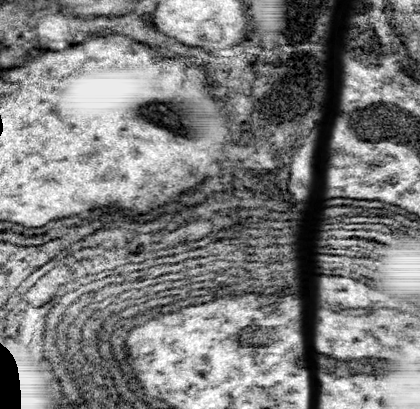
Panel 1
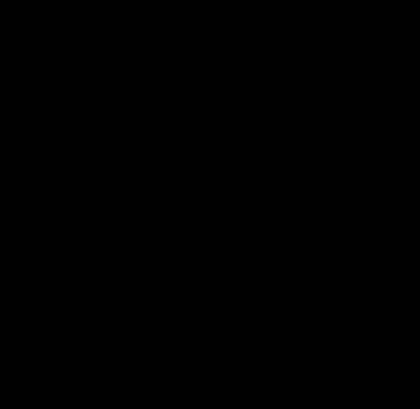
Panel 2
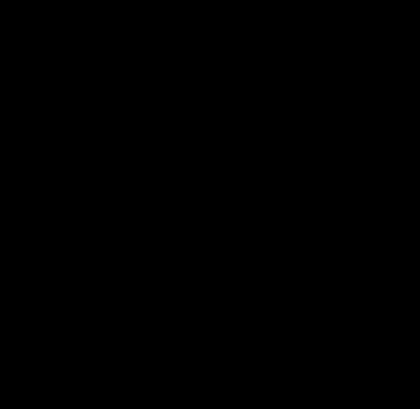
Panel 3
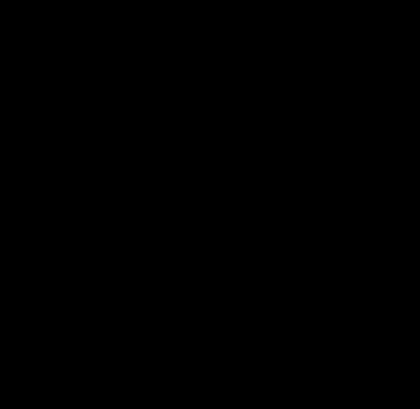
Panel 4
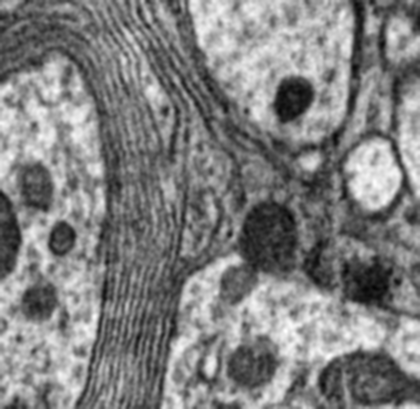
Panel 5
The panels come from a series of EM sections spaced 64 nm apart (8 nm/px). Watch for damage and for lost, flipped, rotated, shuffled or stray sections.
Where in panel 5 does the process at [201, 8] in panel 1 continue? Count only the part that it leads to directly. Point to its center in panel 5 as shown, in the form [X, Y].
[373, 177]

